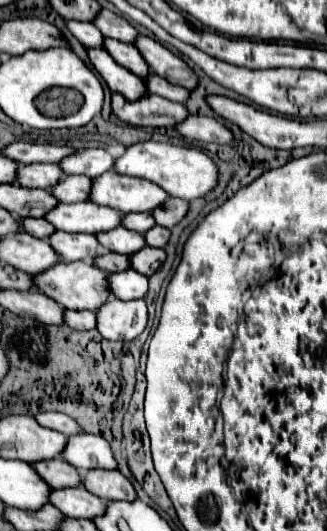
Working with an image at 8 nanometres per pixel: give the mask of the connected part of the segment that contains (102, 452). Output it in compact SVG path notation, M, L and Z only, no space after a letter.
M92 433L70 435L68 443L62 451L62 457L70 465L74 465L78 471L84 471L84 473L88 469L96 469L96 467L100 467L100 469L116 467L108 441L104 441L104 437L92 435Z

